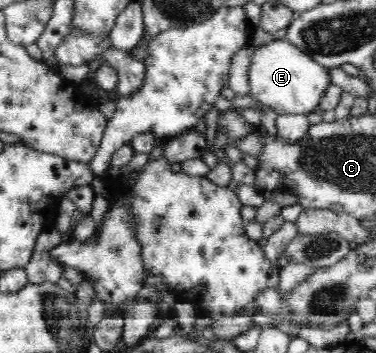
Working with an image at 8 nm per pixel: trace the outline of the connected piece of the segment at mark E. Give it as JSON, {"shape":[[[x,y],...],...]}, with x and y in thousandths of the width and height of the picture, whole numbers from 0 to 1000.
{"shape":[[[718,108],[707,125],[676,133],[660,195],[662,263],[697,297],[715,300],[742,323],[801,323],[819,326],[840,312],[840,300],[851,300],[856,278],[867,272],[870,244],[880,232],[878,195],[856,187],[848,176],[830,170],[819,156],[798,147],[787,127],[769,125],[750,110]]]}

